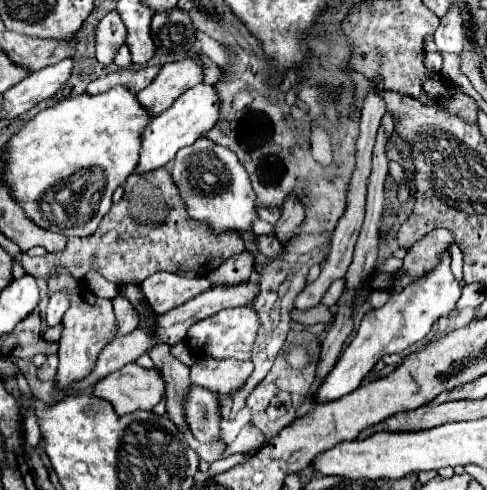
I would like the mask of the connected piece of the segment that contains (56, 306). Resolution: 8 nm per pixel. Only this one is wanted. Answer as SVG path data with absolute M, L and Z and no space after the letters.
M64 289L50 295L50 303L48 303L48 309L46 309L48 327L54 327L62 321L62 315L66 313L68 305L70 305L70 297L68 297L68 293L64 293Z

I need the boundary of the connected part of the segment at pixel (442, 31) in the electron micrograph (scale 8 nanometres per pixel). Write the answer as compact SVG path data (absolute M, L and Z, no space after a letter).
M456 5L440 19L440 27L434 33L434 43L440 53L460 53L464 49L464 25L462 25L462 17Z

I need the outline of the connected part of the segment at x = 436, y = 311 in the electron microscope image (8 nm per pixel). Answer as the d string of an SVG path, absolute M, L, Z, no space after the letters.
M444 251L440 257L440 263L434 267L432 273L426 273L416 281L412 281L406 289L392 295L388 303L382 305L380 309L370 309L364 313L356 337L340 355L332 375L328 375L324 383L318 387L314 395L316 403L340 399L352 393L354 389L358 389L362 379L372 371L378 359L382 359L386 353L400 353L406 347L418 343L430 333L434 321L438 321L444 315L450 315L456 309L462 287L450 269L450 263L452 263L452 257L448 251Z

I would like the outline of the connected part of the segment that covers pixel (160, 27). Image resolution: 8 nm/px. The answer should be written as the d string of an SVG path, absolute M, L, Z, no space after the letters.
M174 7L168 13L156 13L152 17L152 39L154 45L160 53L168 53L168 55L176 55L176 53L188 53L194 45L196 45L196 27L192 23L192 19L188 17L186 9Z

